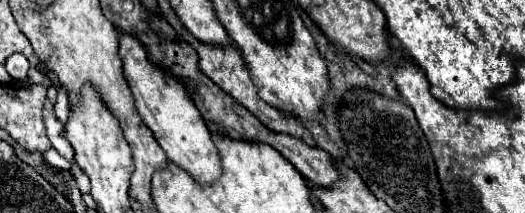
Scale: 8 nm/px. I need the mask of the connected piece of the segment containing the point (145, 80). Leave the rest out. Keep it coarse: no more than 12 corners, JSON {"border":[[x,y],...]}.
{"border":[[120,33],[142,123],[196,181],[222,169],[200,111],[174,77]]}

